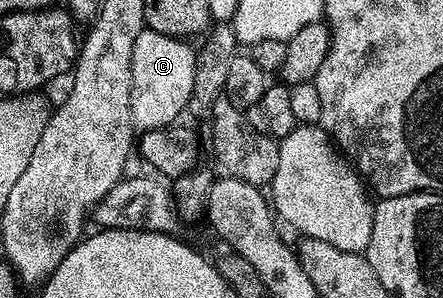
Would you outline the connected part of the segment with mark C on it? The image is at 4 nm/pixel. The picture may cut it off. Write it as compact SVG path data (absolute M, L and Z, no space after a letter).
M143 30L134 41L130 57L130 105L133 124L142 131L156 130L173 124L191 102L197 52L173 35Z

